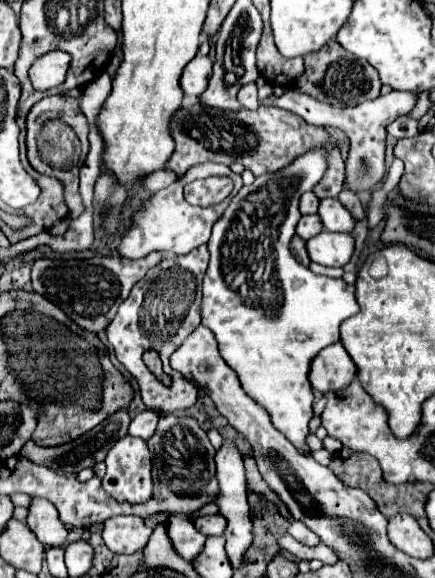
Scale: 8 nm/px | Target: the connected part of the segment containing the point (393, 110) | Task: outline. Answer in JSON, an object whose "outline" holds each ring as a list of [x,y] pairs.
{"outline":[[[289,88],[281,98],[269,96],[265,100],[261,100],[263,106],[277,106],[283,108],[287,112],[295,112],[301,118],[305,118],[307,124],[315,124],[315,126],[337,126],[341,128],[347,138],[349,138],[349,156],[345,160],[345,188],[355,190],[357,194],[363,194],[367,190],[373,190],[373,186],[381,184],[385,178],[385,136],[387,136],[387,124],[391,124],[393,120],[397,120],[399,116],[405,116],[411,112],[411,108],[415,106],[417,94],[411,92],[389,92],[387,96],[379,96],[377,100],[371,102],[363,102],[359,106],[353,108],[335,108],[335,106],[327,106],[323,102],[317,102],[315,98],[295,92],[293,88]]]}

